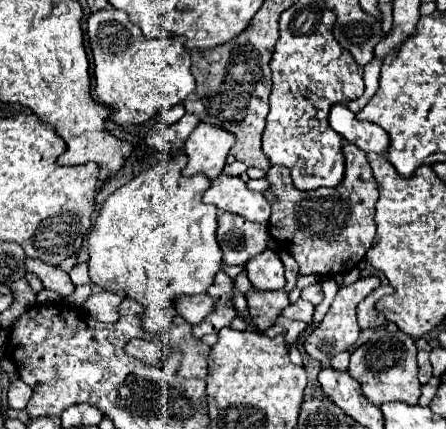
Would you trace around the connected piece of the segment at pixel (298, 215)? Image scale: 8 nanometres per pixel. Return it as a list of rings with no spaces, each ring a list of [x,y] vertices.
[[[345,143],[343,153],[345,153],[345,167],[349,167],[349,177],[345,177],[337,187],[321,187],[321,189],[315,189],[315,191],[299,191],[293,185],[291,173],[289,173],[287,167],[273,165],[267,173],[271,189],[277,195],[277,201],[273,203],[273,213],[271,213],[271,219],[269,219],[269,233],[281,249],[285,249],[287,253],[293,255],[293,259],[299,265],[299,273],[303,273],[303,275],[329,277],[329,275],[345,273],[349,267],[363,261],[363,257],[369,251],[371,241],[375,237],[373,215],[375,215],[375,203],[379,199],[379,191],[377,191],[377,181],[373,177],[371,165],[369,165],[365,153],[361,149],[357,149],[357,145]]]

